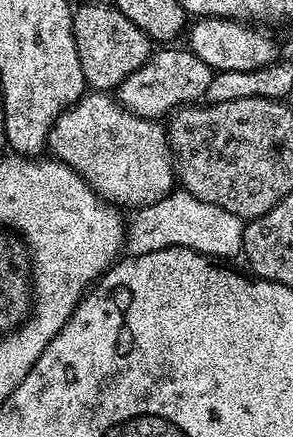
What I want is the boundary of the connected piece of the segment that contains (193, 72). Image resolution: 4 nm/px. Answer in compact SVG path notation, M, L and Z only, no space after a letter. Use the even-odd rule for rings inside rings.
M163 47L160 53L159 50L152 52L150 59L141 68L126 77L117 90L119 104L139 117L163 119L184 105L206 98L213 71L201 63L201 59L197 59L190 49L175 48L179 47Z

